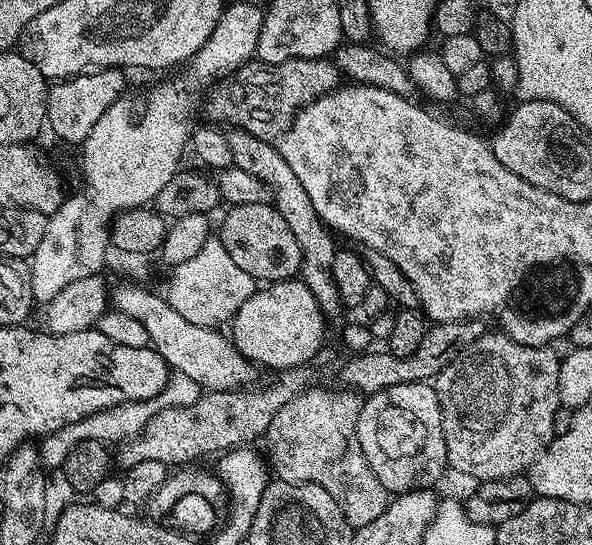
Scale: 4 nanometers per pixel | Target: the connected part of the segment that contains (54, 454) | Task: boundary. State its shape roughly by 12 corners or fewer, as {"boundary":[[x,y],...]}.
{"boundary":[[172,372],[153,399],[90,413],[37,445],[43,468],[62,470],[86,441],[136,437],[160,409],[197,403],[199,385]]}

